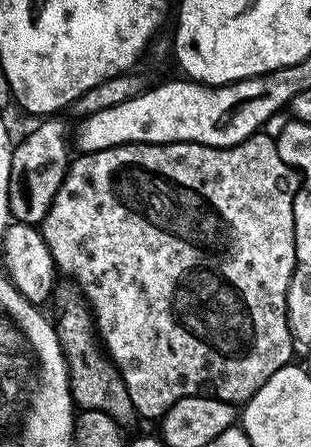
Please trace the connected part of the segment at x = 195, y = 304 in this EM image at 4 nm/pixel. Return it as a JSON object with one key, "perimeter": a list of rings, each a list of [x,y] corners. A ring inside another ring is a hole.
{"perimeter":[[[258,132],[235,144],[231,148],[215,148],[214,146],[204,146],[203,144],[191,144],[190,142],[176,142],[175,144],[135,144],[134,146],[116,146],[107,148],[103,152],[91,152],[90,154],[78,153],[70,161],[69,170],[61,182],[59,192],[55,192],[55,200],[47,212],[47,216],[41,221],[40,231],[47,248],[53,257],[53,265],[58,271],[66,274],[66,279],[72,280],[77,289],[85,295],[85,301],[89,303],[89,309],[93,311],[93,320],[97,327],[97,337],[103,343],[103,349],[117,367],[117,371],[122,381],[127,387],[127,396],[131,396],[131,404],[134,411],[142,418],[160,420],[169,408],[176,401],[184,397],[195,397],[201,395],[207,398],[217,398],[220,401],[232,404],[244,404],[249,398],[255,396],[259,388],[266,384],[267,380],[274,376],[284,366],[290,365],[294,361],[295,355],[291,344],[291,332],[287,328],[287,288],[291,284],[291,276],[295,272],[295,212],[293,211],[294,187],[289,187],[289,177],[291,171],[289,165],[279,156],[276,138],[269,134]]]}

